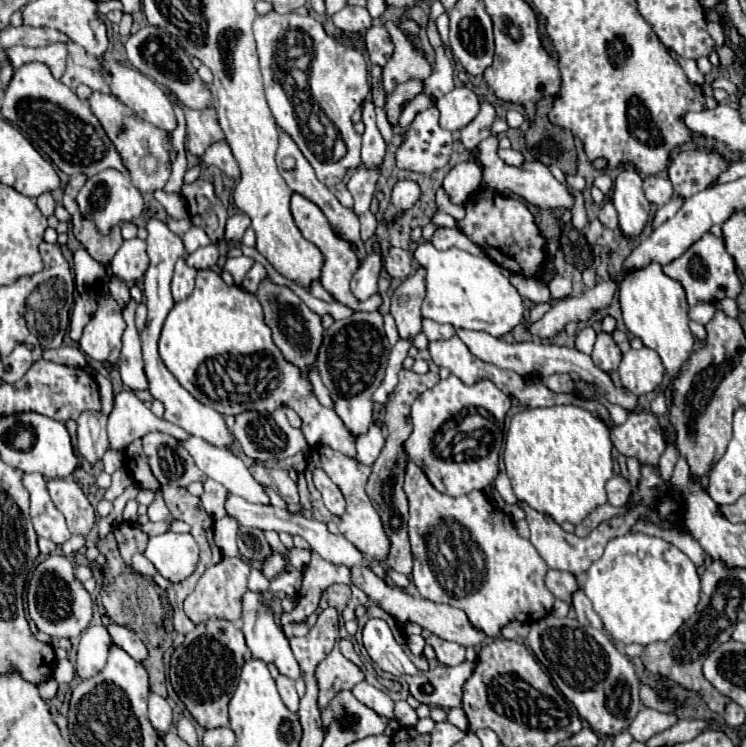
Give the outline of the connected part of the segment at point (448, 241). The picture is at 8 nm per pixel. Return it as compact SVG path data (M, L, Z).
M440 228L434 232L432 240L430 240L438 250L446 250L446 248L460 248L460 250L466 250L474 256L480 256L480 258L488 258L486 252L476 244L472 242L470 238L466 238L462 232L454 230L454 228Z

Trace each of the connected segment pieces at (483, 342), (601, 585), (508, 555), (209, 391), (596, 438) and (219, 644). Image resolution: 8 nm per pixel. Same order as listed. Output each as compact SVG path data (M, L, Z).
M456 330L456 336L468 346L468 350L484 360L484 362L490 362L498 368L506 368L506 370L514 370L516 374L520 376L530 376L530 378L536 378L536 376L548 376L548 374L556 374L556 372L574 372L578 374L584 382L592 384L596 394L598 396L604 396L610 404L618 404L622 406L624 410L632 410L636 408L636 396L630 394L628 390L620 390L612 384L610 376L606 372L602 372L600 368L594 366L592 358L588 354L582 354L580 350L576 348L560 348L560 346L554 346L554 344L544 344L544 342L506 342L502 338L494 338L486 332L474 332L474 330Z
M624 534L612 538L584 580L584 594L594 604L606 634L618 644L642 644L668 640L696 612L700 578L692 560L662 538Z
M412 462L406 466L404 490L410 506L410 544L414 556L412 582L422 598L464 610L470 624L488 638L500 638L500 628L512 620L536 622L552 612L556 598L544 586L544 574L548 570L546 562L542 562L530 540L518 536L512 520L498 510L482 490L472 490L458 498L440 494L428 482L422 468Z
M198 272L194 292L170 310L158 346L166 368L204 406L212 406L224 416L238 416L246 410L270 412L288 406L302 418L302 432L310 446L330 446L346 456L356 456L354 438L342 420L316 400L306 374L286 362L278 346L274 346L270 328L262 322L258 298L240 286L224 284L218 272Z
M550 406L550 408L530 408L518 412L508 428L504 464L506 474L512 482L514 494L528 502L534 510L548 514L554 522L580 524L596 506L606 502L604 484L612 478L612 442L608 436L608 426L580 406Z
M210 618L200 622L174 650L170 660L172 688L202 728L228 726L228 702L238 686L246 652L248 648L242 630L224 618Z

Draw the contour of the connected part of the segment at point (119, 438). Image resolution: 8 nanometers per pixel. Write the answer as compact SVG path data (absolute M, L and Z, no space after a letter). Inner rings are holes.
M122 390L114 398L114 410L108 416L108 438L110 438L110 448L114 450L124 450L130 442L142 438L148 432L164 432L170 434L178 440L190 438L186 430L180 426L174 426L172 422L164 422L152 414L144 406L144 402L132 392L132 390Z

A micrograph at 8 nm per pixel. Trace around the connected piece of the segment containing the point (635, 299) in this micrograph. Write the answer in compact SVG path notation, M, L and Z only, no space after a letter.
M650 264L648 268L630 272L620 282L620 306L626 328L644 342L644 346L658 352L662 358L664 370L670 380L678 378L682 374L682 366L688 362L692 348L694 348L694 336L688 328L688 304L682 286L668 278L660 264Z

